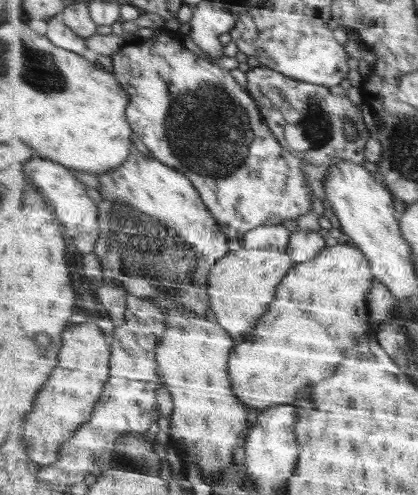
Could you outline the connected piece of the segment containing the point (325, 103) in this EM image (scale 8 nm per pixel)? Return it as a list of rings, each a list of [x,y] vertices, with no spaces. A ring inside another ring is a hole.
[[[266,65],[250,69],[247,76],[249,78],[248,90],[255,96],[262,108],[264,117],[274,135],[284,148],[304,157],[307,179],[312,183],[314,189],[315,203],[311,213],[303,215],[302,218],[288,219],[288,223],[284,223],[284,225],[295,232],[320,231],[322,229],[320,217],[324,215],[326,201],[328,201],[325,179],[330,168],[340,165],[342,162],[357,163],[366,167],[365,163],[368,157],[366,157],[364,149],[374,134],[368,130],[362,112],[352,101],[347,84],[327,87],[304,82],[286,76],[283,72]],[[278,90],[281,91],[281,95],[285,96],[284,102]],[[349,119],[354,121],[357,127],[358,135],[355,140],[346,137],[346,123]]]

